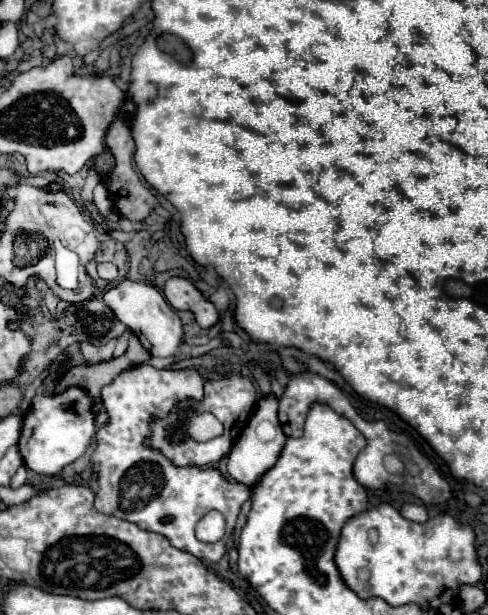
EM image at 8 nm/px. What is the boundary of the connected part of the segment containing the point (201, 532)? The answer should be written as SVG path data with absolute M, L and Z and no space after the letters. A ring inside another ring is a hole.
M209 512L207 516L203 516L197 524L197 538L203 542L215 542L223 538L225 532L225 518L221 512Z

